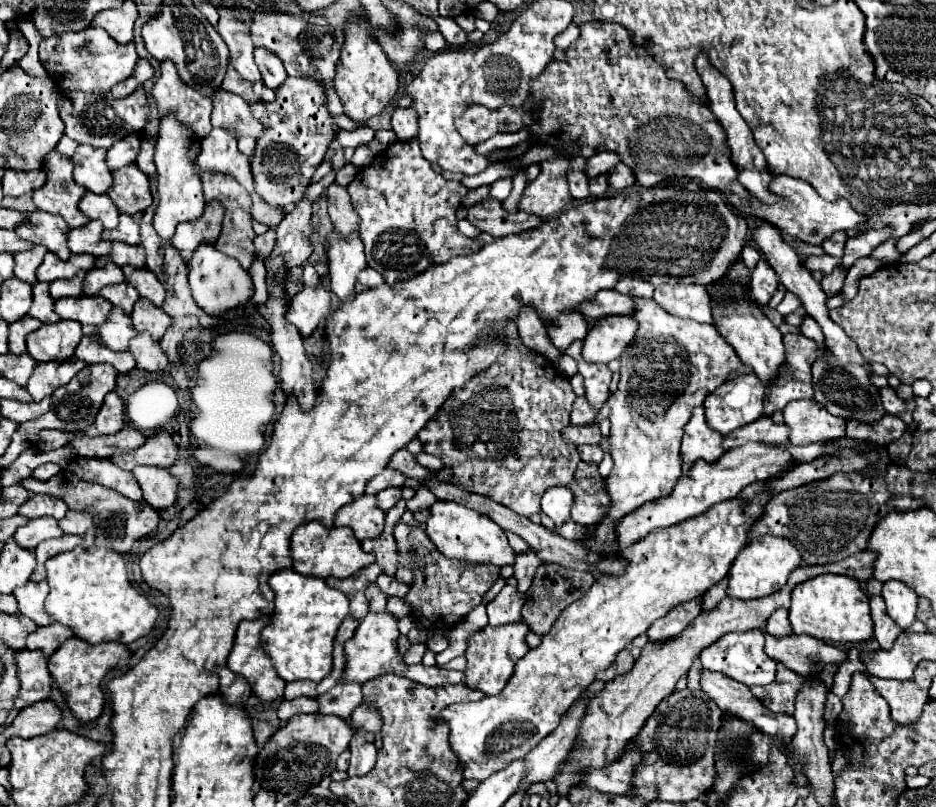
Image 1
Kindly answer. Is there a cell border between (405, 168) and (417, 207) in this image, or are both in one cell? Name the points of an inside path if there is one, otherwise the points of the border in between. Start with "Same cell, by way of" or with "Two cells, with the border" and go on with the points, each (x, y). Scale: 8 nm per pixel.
Same cell, by way of (413, 188)

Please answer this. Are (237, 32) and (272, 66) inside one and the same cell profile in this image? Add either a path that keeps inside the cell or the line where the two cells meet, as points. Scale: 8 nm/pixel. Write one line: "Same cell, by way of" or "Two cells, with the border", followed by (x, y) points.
Two cells, with the border (255, 47), (253, 52), (254, 59), (256, 65), (258, 65), (259, 67), (260, 73), (262, 74), (262, 80)

